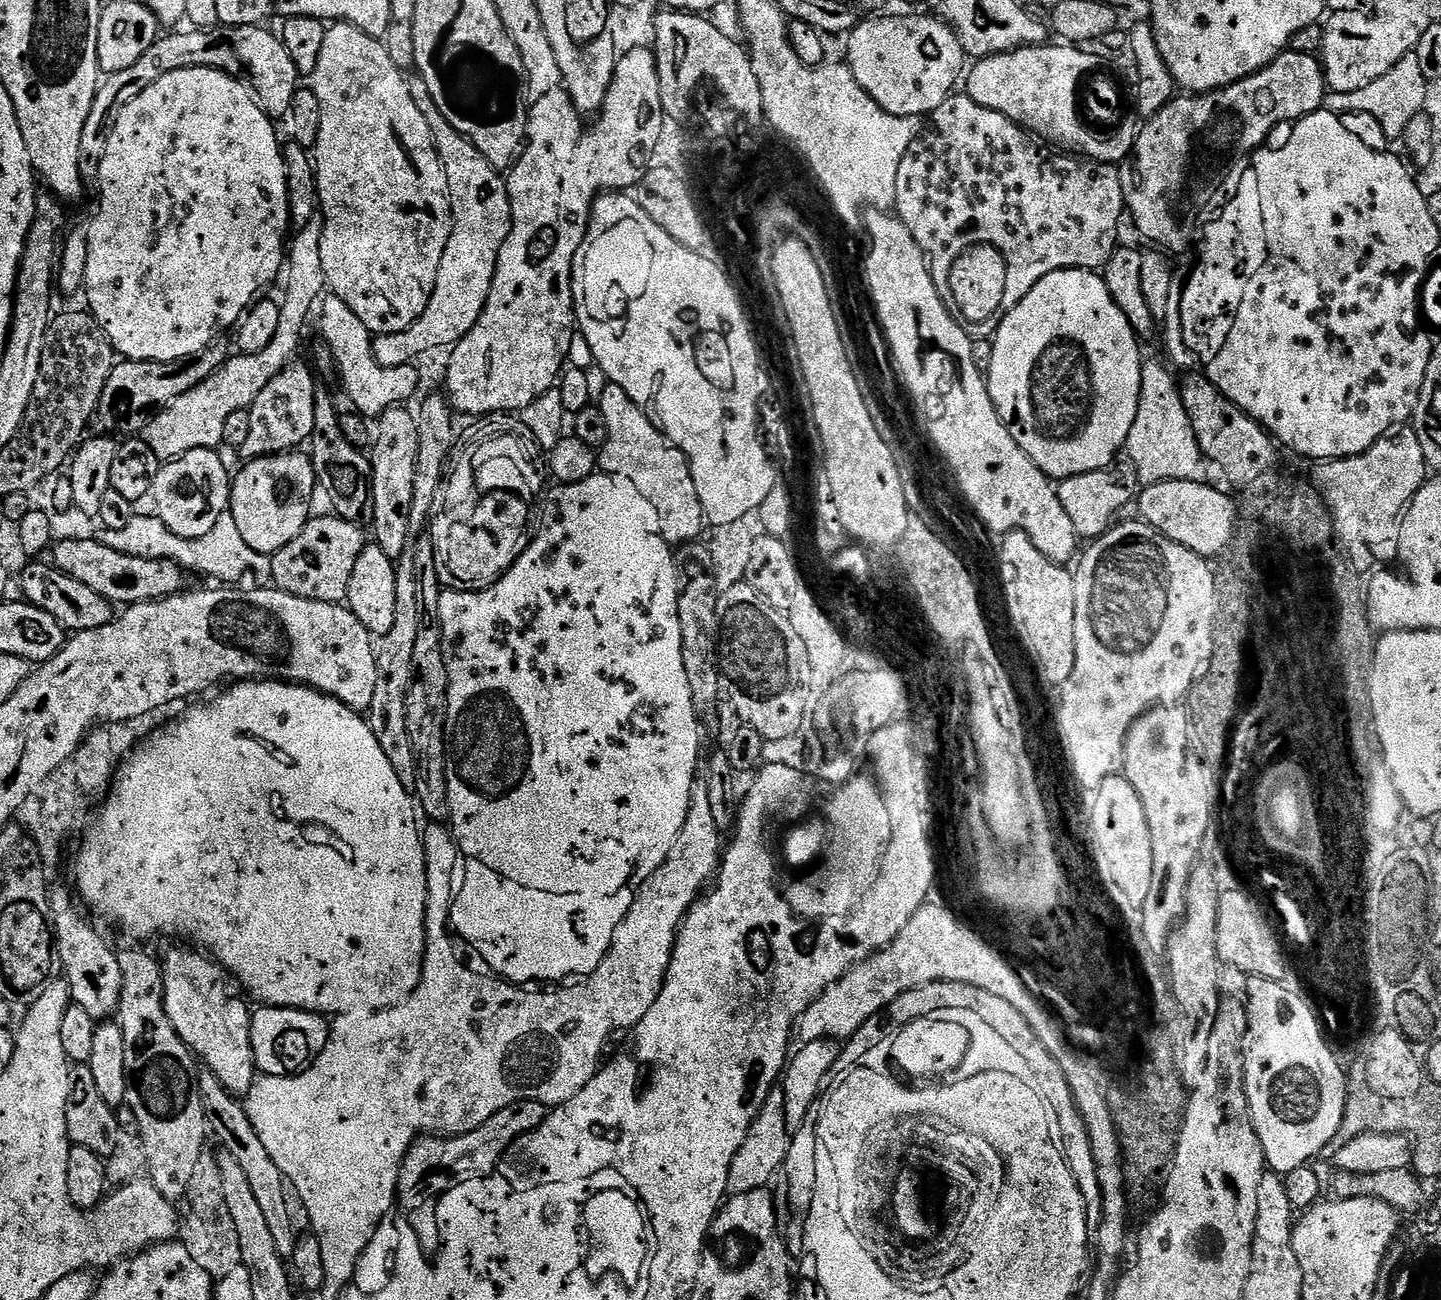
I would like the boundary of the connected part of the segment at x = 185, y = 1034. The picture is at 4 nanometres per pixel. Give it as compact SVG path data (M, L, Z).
M180 947L184 948L172 948L165 956L162 956L166 1014L174 1030L178 1030L182 1042L186 1042L188 1049L198 1057L199 1063L207 1071L216 1075L218 1082L222 1082L226 1091L237 1098L244 1098L248 1095L258 1075L252 1049L253 1009L248 1008L249 1001L242 995L240 985L228 975L228 971L217 960L213 960L211 956L195 947Z

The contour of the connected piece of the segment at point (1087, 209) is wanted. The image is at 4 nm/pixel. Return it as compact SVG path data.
M953 94L948 97L946 102L942 102L942 106L938 106L938 110L931 112L927 117L926 127L921 131L916 141L912 143L910 150L906 150L906 154L902 158L902 166L898 166L894 208L901 222L910 230L910 234L914 234L918 246L924 249L924 254L928 257L930 264L938 264L938 266L930 266L933 278L948 278L948 270L954 276L956 266L966 256L974 254L974 262L976 262L978 260L978 250L992 250L1002 260L1002 266L1012 266L1009 267L1006 274L1006 305L1011 306L1018 299L1018 288L1020 288L1021 293L1030 291L1041 276L1049 276L1052 272L1059 272L1061 268L1103 269L1118 247L1116 235L1120 232L1120 219L1125 219L1126 216L1121 169L1119 172L1119 167L1110 164L1093 162L1087 158L1071 158L1064 154L1057 154L1047 147L1044 147L1044 149L1039 148L1039 146L1044 147L1037 143L1020 125L1005 118L1001 112L995 112L986 106L974 103L967 94L960 94L960 96L959 94Z

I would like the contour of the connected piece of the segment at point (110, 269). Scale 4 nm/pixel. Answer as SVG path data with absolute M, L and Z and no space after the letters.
M183 68L182 70L170 70L170 74L162 74L162 78L158 78L158 82L154 82L154 86L146 86L146 90L142 90L142 94L138 94L138 98L134 98L134 102L130 102L130 106L126 106L126 110L122 110L122 114L118 114L118 122L114 122L114 134L110 134L110 142L106 142L106 154L102 154L100 159L100 171L98 173L98 181L100 180L100 209L96 212L96 217L92 220L92 225L88 228L88 257L82 264L83 285L82 292L88 295L87 311L97 320L98 326L102 328L108 336L109 342L125 360L149 360L150 362L174 362L175 360L189 360L192 356L197 356L202 350L206 350L210 345L217 343L221 339L220 336L227 328L235 329L239 325L242 317L252 307L257 299L256 291L260 288L260 279L267 270L270 275L281 275L282 269L286 264L286 241L290 236L290 223L288 213L288 196L287 196L287 172L284 165L284 149L282 141L276 137L276 128L273 117L267 116L266 113L257 104L255 96L249 92L245 84L228 76L225 72L219 72L213 68Z

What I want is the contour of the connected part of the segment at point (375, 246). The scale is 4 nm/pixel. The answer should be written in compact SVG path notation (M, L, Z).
M336 22L328 28L326 39L322 42L322 54L318 54L318 66L312 71L310 77L312 88L316 91L316 104L320 107L320 116L318 112L318 127L314 137L314 145L316 144L316 152L314 150L314 165L316 172L316 194L318 197L318 212L324 216L324 229L322 230L321 240L321 256L322 270L325 271L325 282L330 289L331 295L338 296L350 309L362 320L364 326L376 336L385 336L386 334L398 334L402 330L406 330L418 319L422 314L422 310L426 310L426 306L430 302L430 298L434 294L434 286L438 282L438 266L442 266L442 254L446 254L446 242L450 242L450 234L452 233L452 202L448 198L448 183L446 182L446 174L444 167L440 161L440 156L436 152L436 143L432 137L430 126L426 122L426 118L422 114L422 110L418 110L418 106L414 106L414 98L410 98L410 90L405 73L398 66L394 66L394 62L390 62L390 54L384 49L383 43L377 37L366 34L362 30L358 30L353 24L345 24Z

